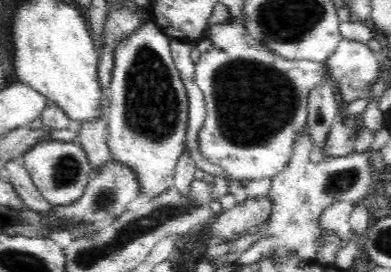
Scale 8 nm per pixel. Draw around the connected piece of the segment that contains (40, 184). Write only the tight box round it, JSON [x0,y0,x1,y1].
[21,138,93,206]

